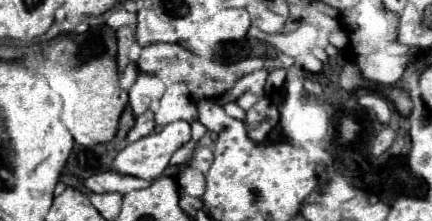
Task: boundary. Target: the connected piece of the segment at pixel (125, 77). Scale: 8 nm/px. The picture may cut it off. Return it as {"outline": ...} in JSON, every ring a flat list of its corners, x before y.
{"outline":[[136,62,128,64,128,66,124,68,124,72,122,72,122,78,120,78,120,86,122,86,124,90,128,90,128,88,134,84,134,80,138,78,138,74,140,74,140,70,136,70]]}

